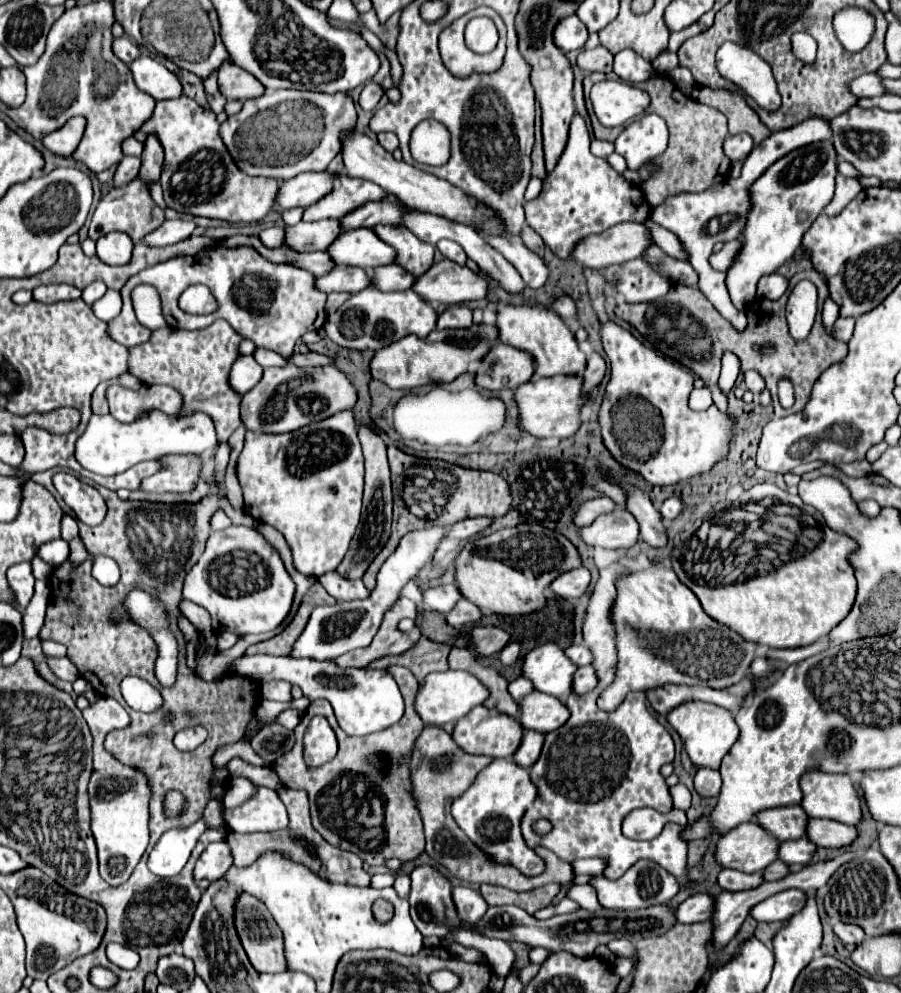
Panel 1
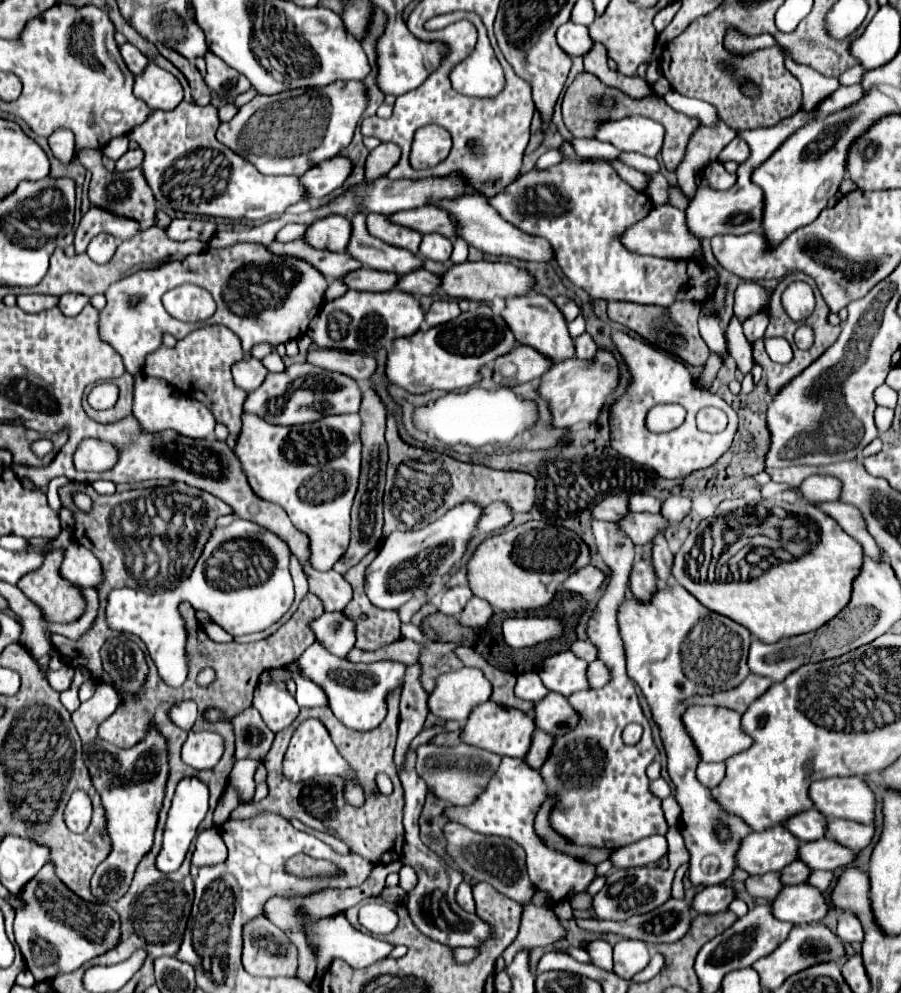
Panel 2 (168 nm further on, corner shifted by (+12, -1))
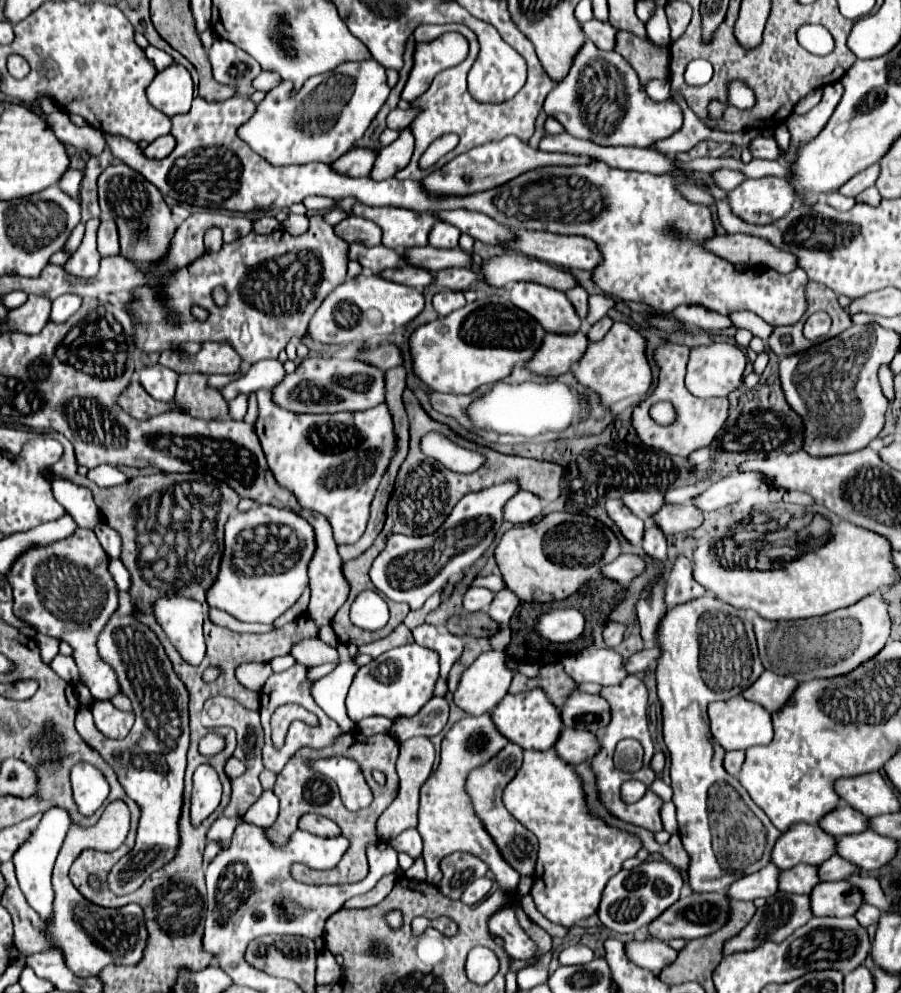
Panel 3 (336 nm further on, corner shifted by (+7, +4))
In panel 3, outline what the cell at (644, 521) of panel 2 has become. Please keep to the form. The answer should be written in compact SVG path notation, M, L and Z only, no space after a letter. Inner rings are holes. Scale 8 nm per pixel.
M687 503L687 505L663 505L661 511L653 513L651 519L665 535L695 529L703 521L701 513L691 503Z

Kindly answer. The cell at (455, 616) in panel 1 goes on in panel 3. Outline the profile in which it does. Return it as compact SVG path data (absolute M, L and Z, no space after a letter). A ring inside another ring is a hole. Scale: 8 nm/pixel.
M501 589L501 591L495 593L495 597L493 597L493 601L491 601L489 609L487 609L487 615L495 623L499 623L501 627L509 627L509 619L511 619L511 615L517 609L519 603L521 601L517 597L513 597L509 589Z

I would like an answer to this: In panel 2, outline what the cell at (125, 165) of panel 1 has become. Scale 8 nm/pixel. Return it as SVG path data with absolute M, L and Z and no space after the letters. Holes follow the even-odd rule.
M138 148L138 150L128 150L118 162L116 162L116 170L122 172L122 170L132 170L132 168L138 168L144 160L144 152Z

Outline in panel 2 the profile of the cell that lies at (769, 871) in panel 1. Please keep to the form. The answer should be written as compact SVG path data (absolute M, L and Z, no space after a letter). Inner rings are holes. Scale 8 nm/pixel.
M798 860L782 870L782 882L784 884L804 884L810 874L812 874L812 868L808 868L808 864Z

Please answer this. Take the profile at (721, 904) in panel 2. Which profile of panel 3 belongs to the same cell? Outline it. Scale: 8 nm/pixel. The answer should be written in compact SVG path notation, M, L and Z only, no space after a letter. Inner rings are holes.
M769 863L761 871L733 881L727 887L727 897L729 899L741 899L741 901L753 901L757 897L769 897L769 895L777 893L777 875L779 875L779 871L773 869Z

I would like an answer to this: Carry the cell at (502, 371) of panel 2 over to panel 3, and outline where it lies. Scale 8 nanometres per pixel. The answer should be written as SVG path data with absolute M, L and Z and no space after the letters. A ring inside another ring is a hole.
M577 331L575 335L545 335L541 347L535 351L535 355L525 363L525 367L533 375L545 375L545 377L557 377L561 373L567 373L577 359L585 353L587 339L585 333Z

